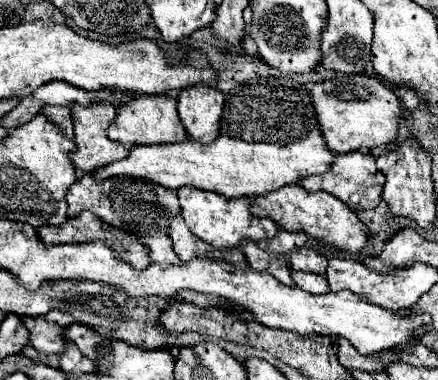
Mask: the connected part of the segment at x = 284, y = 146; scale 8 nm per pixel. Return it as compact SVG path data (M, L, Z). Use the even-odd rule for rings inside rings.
M264 61L256 63L254 77L238 83L234 89L226 93L226 105L222 113L222 129L220 137L210 143L202 145L196 141L184 141L176 145L140 145L132 147L130 155L122 161L114 161L102 169L98 169L92 177L96 181L104 181L116 175L132 175L142 177L154 183L160 183L170 189L178 189L184 185L214 191L226 195L228 199L234 197L258 197L270 191L276 191L284 185L302 181L308 175L320 175L328 171L334 163L334 153L324 143L322 131L318 127L316 111L310 97L310 83L296 83L292 75L284 75L278 69L272 69Z

